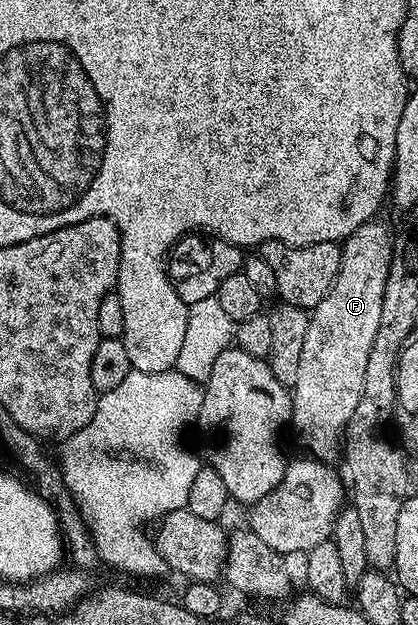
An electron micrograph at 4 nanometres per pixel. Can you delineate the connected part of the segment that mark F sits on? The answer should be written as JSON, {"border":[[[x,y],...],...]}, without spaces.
{"border":[[[379,221],[363,223],[356,232],[348,239],[343,240],[340,249],[340,268],[338,269],[338,277],[334,281],[334,285],[330,289],[330,293],[326,293],[326,297],[322,297],[322,301],[318,301],[318,305],[311,308],[308,317],[308,328],[306,329],[306,337],[302,341],[302,353],[298,357],[298,381],[296,386],[291,388],[292,397],[292,421],[291,426],[296,427],[296,431],[300,434],[300,443],[305,447],[307,454],[311,458],[319,460],[321,463],[329,465],[335,464],[342,455],[342,436],[344,426],[350,421],[350,417],[354,417],[354,409],[358,409],[358,401],[362,401],[362,380],[366,377],[366,360],[370,358],[370,344],[374,342],[374,333],[378,333],[378,320],[382,313],[382,297],[386,289],[386,277],[388,276],[388,266],[392,260],[392,245],[394,242],[393,232],[388,232],[388,227]]]}

